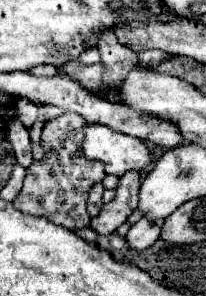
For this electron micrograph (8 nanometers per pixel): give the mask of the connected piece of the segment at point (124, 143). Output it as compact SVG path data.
M86 124L82 152L88 160L102 160L106 174L122 176L128 170L144 170L152 156L140 138L114 132L102 124Z

